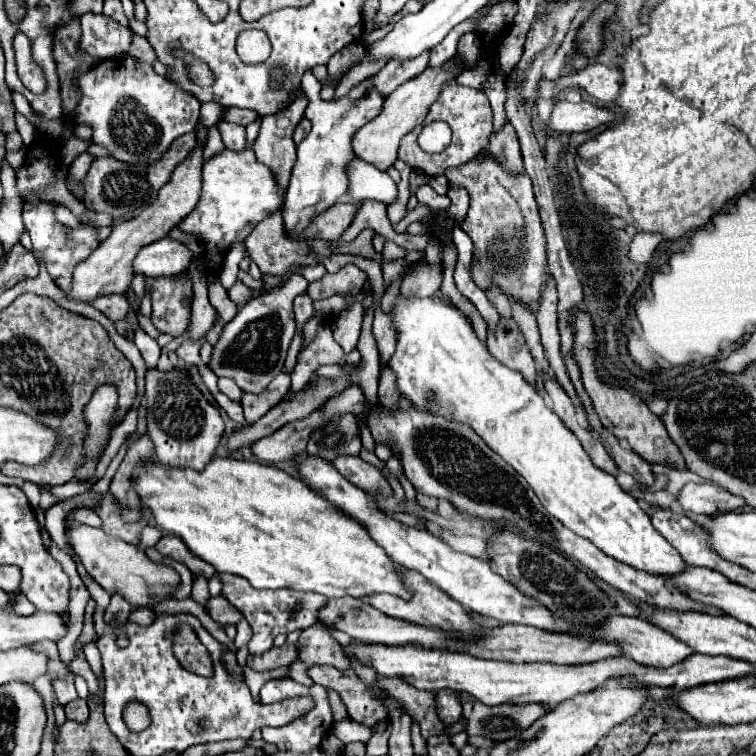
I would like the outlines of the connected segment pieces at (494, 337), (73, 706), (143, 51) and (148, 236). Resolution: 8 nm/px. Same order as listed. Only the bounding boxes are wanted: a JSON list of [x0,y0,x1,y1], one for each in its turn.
[[487,317,535,385],[65,699,89,723],[127,35,157,63],[69,125,207,303]]

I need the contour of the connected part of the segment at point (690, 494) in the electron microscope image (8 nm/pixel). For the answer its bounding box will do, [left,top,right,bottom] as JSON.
[679,483,745,515]

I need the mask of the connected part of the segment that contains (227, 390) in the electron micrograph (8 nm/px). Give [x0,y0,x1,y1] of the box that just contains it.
[217,377,243,399]

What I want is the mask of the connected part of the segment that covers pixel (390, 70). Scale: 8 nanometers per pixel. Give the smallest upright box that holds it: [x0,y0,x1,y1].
[371,51,429,95]

